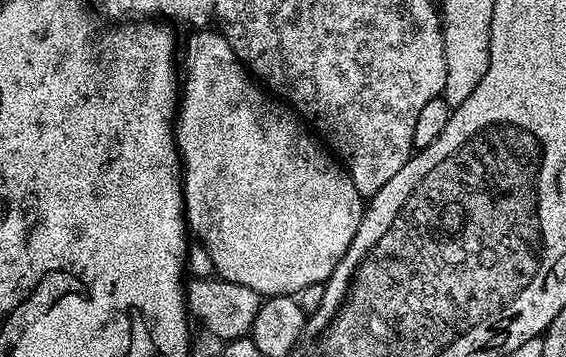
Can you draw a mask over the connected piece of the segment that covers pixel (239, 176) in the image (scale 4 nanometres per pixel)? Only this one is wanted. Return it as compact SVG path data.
M196 29L191 32L188 44L182 47L182 86L178 91L178 110L174 120L176 150L182 160L182 186L184 189L184 214L187 226L197 235L199 246L210 253L210 261L214 261L216 275L226 281L234 281L238 285L246 285L246 289L254 289L261 297L273 295L299 295L306 285L327 283L334 273L338 261L350 249L354 241L354 233L358 233L358 225L364 216L365 196L354 189L354 181L347 170L325 148L321 140L306 126L303 119L292 110L289 104L273 97L263 86L258 85L243 61L230 49L228 39L216 29Z

